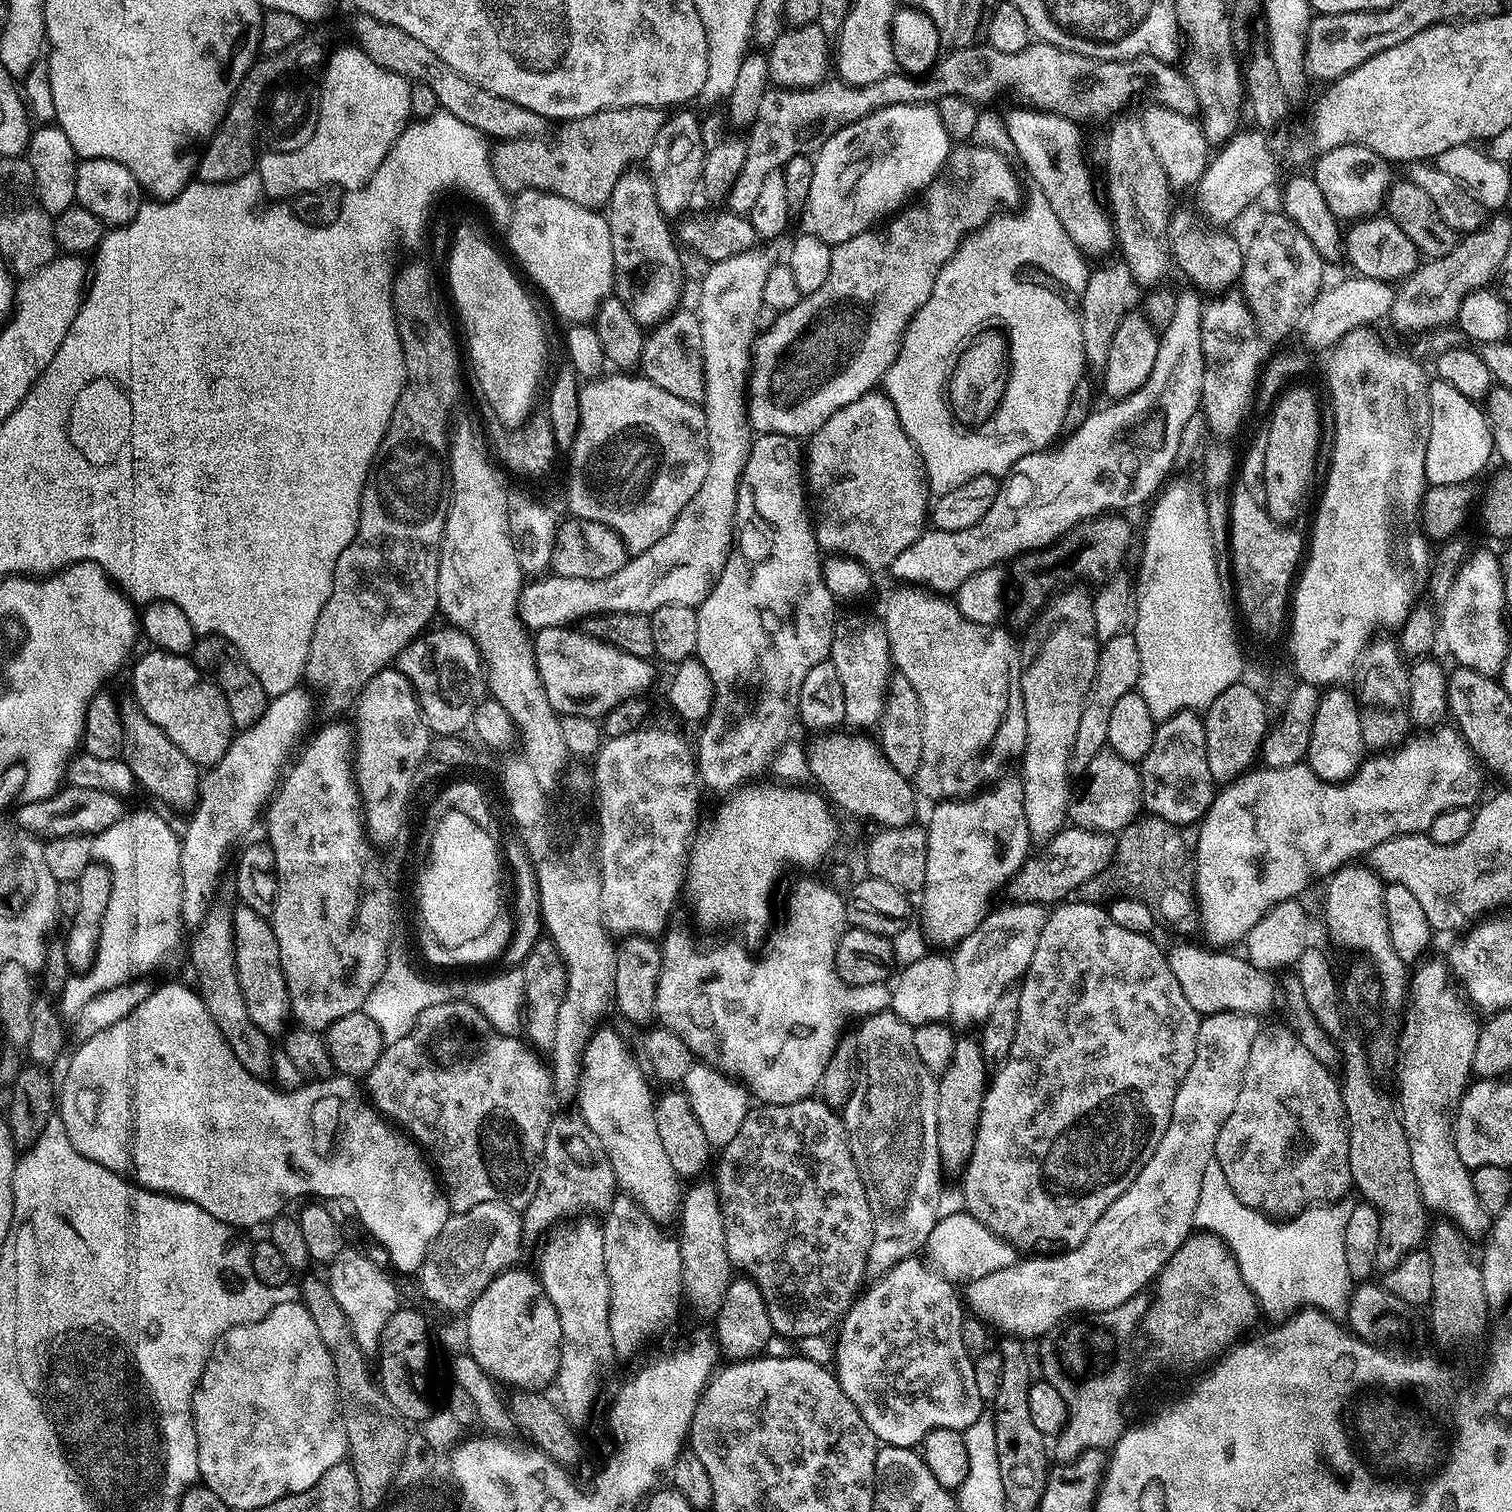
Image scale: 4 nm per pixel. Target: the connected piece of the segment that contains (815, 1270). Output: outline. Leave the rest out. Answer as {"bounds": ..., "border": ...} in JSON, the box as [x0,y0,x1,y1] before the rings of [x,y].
{"bounds":[714,1098,874,1342],"border":[[[801,1098],[798,1102],[790,1102],[789,1104],[769,1104],[767,1102],[761,1103],[761,1108],[756,1106],[749,1107],[746,1118],[742,1122],[742,1126],[738,1129],[738,1134],[734,1134],[733,1140],[723,1148],[719,1153],[720,1161],[715,1161],[714,1168],[716,1166],[716,1177],[714,1177],[714,1183],[716,1186],[716,1193],[720,1195],[720,1205],[722,1206],[722,1222],[724,1223],[724,1229],[726,1230],[726,1254],[730,1258],[733,1269],[737,1273],[743,1274],[748,1279],[752,1280],[756,1284],[758,1290],[761,1291],[762,1298],[765,1300],[766,1310],[769,1311],[770,1322],[772,1323],[773,1333],[777,1337],[789,1336],[793,1342],[804,1342],[809,1338],[820,1338],[823,1332],[828,1332],[837,1327],[838,1321],[844,1314],[851,1308],[854,1299],[857,1297],[858,1289],[856,1286],[859,1284],[860,1279],[865,1279],[868,1271],[868,1255],[870,1254],[870,1242],[874,1238],[874,1222],[872,1221],[872,1215],[870,1214],[870,1202],[866,1198],[866,1186],[862,1186],[862,1178],[858,1174],[858,1166],[854,1162],[852,1157],[852,1151],[850,1150],[850,1142],[848,1141],[848,1131],[844,1125],[841,1113],[825,1104],[820,1098]]]}

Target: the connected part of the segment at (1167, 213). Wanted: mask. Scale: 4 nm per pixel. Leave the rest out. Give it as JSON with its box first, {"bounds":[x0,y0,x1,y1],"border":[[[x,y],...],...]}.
{"bounds":[1104,118,1174,290],"border":[[[1116,118],[1111,121],[1110,127],[1112,129],[1108,132],[1108,149],[1104,152],[1104,172],[1108,175],[1108,200],[1106,196],[1106,204],[1110,209],[1112,217],[1112,228],[1116,231],[1115,247],[1120,248],[1119,259],[1130,270],[1130,274],[1134,278],[1134,282],[1139,284],[1141,289],[1151,290],[1161,283],[1160,280],[1168,272],[1168,267],[1173,267],[1174,261],[1172,259],[1172,245],[1170,243],[1170,233],[1174,228],[1174,219],[1172,220],[1172,196],[1174,196],[1174,189],[1168,185],[1166,178],[1166,170],[1162,170],[1162,165],[1158,163],[1157,156],[1154,155],[1154,150],[1150,147],[1150,141],[1146,138],[1146,130],[1144,129],[1143,119],[1136,118],[1136,120],[1124,120],[1125,118]]]}

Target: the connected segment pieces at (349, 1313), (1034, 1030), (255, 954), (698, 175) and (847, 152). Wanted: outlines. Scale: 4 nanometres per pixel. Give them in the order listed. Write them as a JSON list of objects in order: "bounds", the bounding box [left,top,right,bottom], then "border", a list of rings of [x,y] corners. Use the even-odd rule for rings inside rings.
[{"bounds":[328,1248,399,1354],"border":[[[345,1248],[338,1258],[329,1265],[328,1281],[335,1301],[341,1306],[350,1322],[351,1332],[359,1348],[366,1354],[377,1353],[380,1349],[381,1334],[386,1322],[399,1307],[398,1292],[389,1276],[368,1257],[351,1248]]]},{"bounds":[962,902,1202,1254],"border":[[[1083,902],[1068,903],[1061,903],[1048,912],[1046,926],[1042,926],[1042,938],[1038,938],[1038,950],[1034,950],[1034,958],[1030,958],[1030,966],[1019,981],[1018,1034],[1014,1034],[1014,1046],[1010,1046],[1010,1054],[999,1065],[1000,1073],[997,1076],[995,1073],[984,1093],[974,1150],[962,1173],[962,1195],[966,1211],[1020,1254],[1040,1254],[1045,1250],[1078,1247],[1086,1234],[1090,1234],[1094,1222],[1102,1218],[1110,1202],[1118,1199],[1128,1189],[1130,1182],[1138,1178],[1142,1166],[1146,1166],[1154,1150],[1158,1150],[1158,1142],[1162,1142],[1166,1126],[1170,1126],[1170,1114],[1174,1110],[1178,1086],[1182,1078],[1186,1078],[1190,1062],[1194,1062],[1198,1026],[1202,1019],[1201,1013],[1196,1012],[1190,1002],[1186,1002],[1186,994],[1182,994],[1182,986],[1178,986],[1178,978],[1174,978],[1174,970],[1170,970],[1168,965],[1165,949],[1160,949],[1152,941],[1151,935],[1134,934],[1134,930],[1118,926],[1118,922],[1110,918],[1107,907]]]},{"bounds":[232,906,292,1038],"border":[[[243,906],[233,911],[232,925],[236,943],[238,982],[242,986],[242,998],[246,998],[246,1010],[250,1010],[250,1018],[254,1018],[254,1022],[269,1038],[283,1037],[290,1028],[292,1007],[290,994],[286,990],[286,978],[282,974],[278,938],[274,938],[272,925],[265,917]]]},{"bounds":[646,110,706,218],"border":[[[688,110],[673,111],[671,113],[673,116],[669,115],[665,119],[662,130],[658,130],[658,138],[654,138],[654,146],[650,146],[646,157],[646,171],[654,186],[654,198],[658,200],[662,214],[669,218],[682,215],[691,206],[692,195],[695,194],[696,188],[698,192],[701,187],[700,179],[702,178],[702,166],[704,165],[704,153],[706,151],[704,132],[700,129],[699,118],[692,112],[684,111]]]},{"bounds":[806,104,950,246],"border":[[[935,104],[886,106],[842,130],[838,130],[815,153],[812,165],[814,179],[806,209],[811,235],[833,246],[850,242],[858,234],[869,231],[885,218],[901,211],[917,194],[924,191],[942,171],[950,151],[950,137],[938,118]]]}]

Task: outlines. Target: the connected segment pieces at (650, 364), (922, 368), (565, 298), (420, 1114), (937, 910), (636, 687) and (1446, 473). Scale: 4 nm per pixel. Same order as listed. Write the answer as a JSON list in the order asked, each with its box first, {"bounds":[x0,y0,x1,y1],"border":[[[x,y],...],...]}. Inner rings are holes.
[{"bounds":[641,310,704,404],"border":[[[677,310],[655,325],[645,337],[641,371],[648,379],[686,402],[700,404],[704,399],[704,359],[700,353],[700,318],[695,311]]]},{"bounds":[883,190,1090,478],"border":[[[1036,190],[1033,193],[1028,208],[1022,209],[1021,212],[1008,212],[1005,216],[993,215],[992,219],[984,221],[976,231],[964,237],[958,250],[946,262],[946,266],[942,266],[934,282],[934,290],[930,290],[930,298],[926,298],[926,302],[908,323],[898,358],[883,378],[883,391],[892,399],[892,405],[894,410],[898,410],[898,418],[906,434],[916,444],[916,449],[920,451],[920,457],[924,460],[924,469],[928,476],[968,476],[970,478],[994,476],[1000,478],[1007,473],[1014,462],[1018,462],[1018,458],[1031,452],[1045,451],[1061,435],[1062,418],[1066,414],[1070,394],[1074,394],[1074,386],[1082,383],[1083,376],[1080,375],[1085,375],[1080,299],[1086,290],[1090,268],[1089,265],[1084,265],[1086,260],[1078,250],[1078,246],[1074,246],[1066,230],[1060,228],[1058,218],[1054,218],[1054,210],[1050,210],[1050,202],[1046,202],[1043,192]]]},{"bounds":[506,188,616,324],"border":[[[527,188],[524,192],[515,193],[506,235],[508,248],[516,255],[515,263],[524,267],[523,275],[528,275],[544,291],[553,310],[567,322],[582,324],[591,321],[602,301],[613,295],[616,282],[614,250],[610,246],[610,226],[599,211],[583,208],[549,192]]]},{"bounds":[366,998,554,1213],"border":[[[446,998],[441,1004],[435,1004],[422,1010],[422,1014],[418,1014],[416,1021],[412,1024],[412,1029],[406,1034],[406,1038],[398,1038],[398,1042],[387,1045],[383,1054],[378,1058],[374,1070],[370,1070],[370,1074],[366,1078],[366,1096],[376,1111],[387,1117],[389,1121],[399,1125],[430,1157],[431,1163],[442,1181],[443,1191],[448,1198],[448,1207],[453,1213],[465,1212],[482,1202],[509,1204],[514,1209],[523,1210],[530,1202],[530,1198],[534,1198],[534,1190],[540,1181],[540,1162],[544,1154],[546,1130],[554,1115],[554,1109],[552,1109],[554,1089],[549,1065],[545,1061],[543,1064],[527,1048],[529,1045],[523,1039],[520,1041],[520,1038],[516,1034],[504,1036],[503,1033],[496,1031],[487,1017],[475,1005],[469,1004],[467,999],[452,1000],[452,998]]]},{"bounds":[918,778,1032,950],"border":[[[1001,778],[991,785],[987,790],[981,791],[979,794],[969,796],[967,798],[961,798],[959,800],[942,800],[935,805],[936,808],[932,812],[932,817],[929,818],[928,824],[926,823],[926,831],[928,833],[928,845],[926,846],[926,882],[924,883],[924,891],[918,900],[918,920],[920,916],[920,924],[924,927],[924,936],[932,944],[937,944],[937,949],[940,950],[952,950],[955,949],[960,943],[962,943],[969,934],[971,934],[981,922],[985,920],[988,913],[992,911],[994,907],[994,901],[996,895],[1000,892],[1000,887],[1007,885],[1011,881],[1012,877],[1020,871],[1020,868],[1024,864],[1024,861],[1029,859],[1030,845],[1032,839],[1028,833],[1028,827],[1026,826],[1026,806],[1024,805],[1024,785],[1019,779],[1007,780],[1007,778]]]},{"bounds":[534,626,656,718],"border":[[[576,626],[539,629],[534,643],[536,665],[546,698],[550,698],[555,712],[565,716],[603,718],[614,706],[644,694],[640,692],[646,691],[656,676],[651,659],[643,660],[624,652]]]},{"bounds":[1426,378,1494,486],"border":[[[1439,378],[1433,379],[1428,386],[1428,401],[1430,402],[1430,430],[1428,431],[1428,441],[1426,442],[1426,478],[1429,485],[1437,484],[1438,486],[1450,486],[1451,484],[1468,484],[1472,479],[1483,470],[1488,464],[1488,459],[1493,459],[1494,449],[1492,446],[1492,426],[1488,422],[1485,409],[1479,403],[1470,398],[1466,398],[1466,394],[1462,394],[1462,390],[1454,390],[1454,386],[1448,380]]]}]

